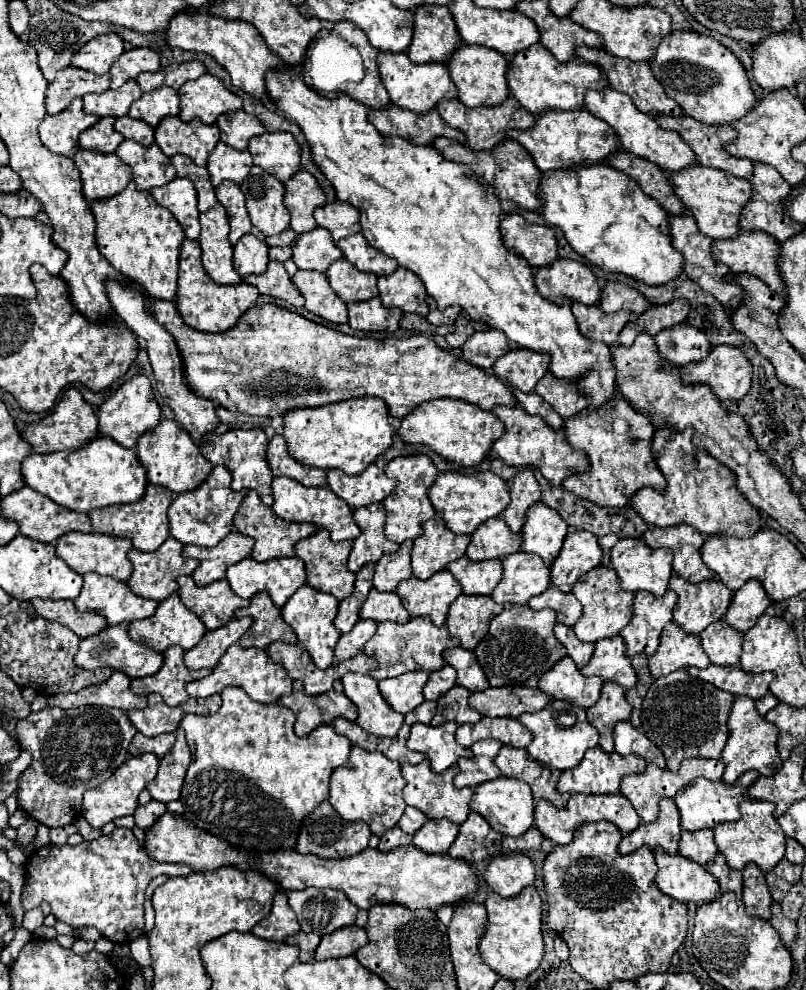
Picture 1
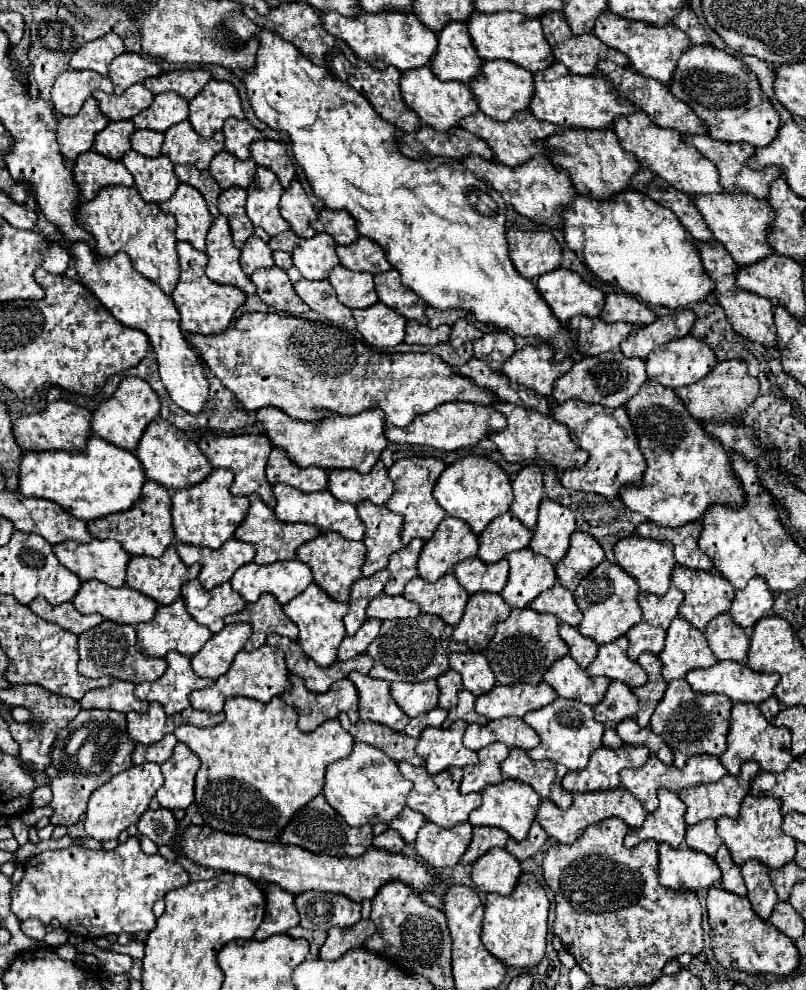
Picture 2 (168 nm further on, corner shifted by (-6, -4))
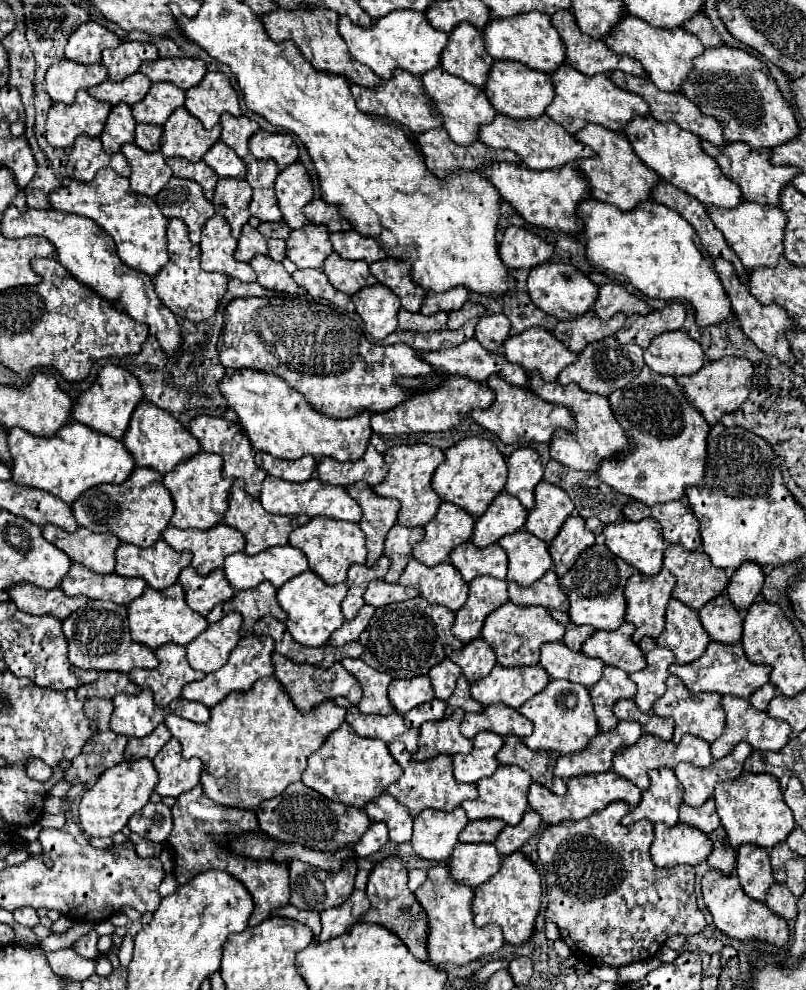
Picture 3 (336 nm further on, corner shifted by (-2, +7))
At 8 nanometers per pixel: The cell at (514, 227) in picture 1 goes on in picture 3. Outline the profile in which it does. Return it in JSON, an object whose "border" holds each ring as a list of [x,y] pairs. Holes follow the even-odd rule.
{"border":[[[507,227],[499,243],[499,257],[507,267],[531,269],[547,263],[553,255],[553,247],[539,235],[523,227]]]}

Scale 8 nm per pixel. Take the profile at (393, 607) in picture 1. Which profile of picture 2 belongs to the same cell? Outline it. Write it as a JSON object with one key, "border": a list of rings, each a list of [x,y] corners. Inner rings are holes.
{"border":[[[375,596],[367,606],[367,618],[377,620],[401,620],[401,618],[415,618],[419,616],[419,606],[405,600],[403,596]]]}

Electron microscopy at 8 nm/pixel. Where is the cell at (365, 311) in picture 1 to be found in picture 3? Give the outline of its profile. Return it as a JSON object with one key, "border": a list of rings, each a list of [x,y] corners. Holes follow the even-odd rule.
{"border":[[[385,285],[363,287],[351,297],[355,301],[359,317],[365,321],[365,329],[373,339],[385,339],[397,329],[397,311],[401,307],[397,295]]]}

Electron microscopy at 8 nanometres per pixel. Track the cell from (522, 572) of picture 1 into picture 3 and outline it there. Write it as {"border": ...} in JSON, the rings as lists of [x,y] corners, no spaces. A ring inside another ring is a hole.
{"border":[[[525,529],[501,537],[499,545],[509,555],[507,581],[517,581],[519,585],[533,585],[533,581],[543,577],[553,567],[547,543]]]}

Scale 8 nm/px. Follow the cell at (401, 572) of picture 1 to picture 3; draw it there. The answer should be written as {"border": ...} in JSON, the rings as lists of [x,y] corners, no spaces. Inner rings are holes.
{"border":[[[393,525],[391,531],[385,537],[385,555],[391,559],[391,569],[385,575],[387,583],[399,583],[399,577],[409,563],[411,549],[415,543],[419,543],[425,535],[423,527],[403,527],[403,525]]]}

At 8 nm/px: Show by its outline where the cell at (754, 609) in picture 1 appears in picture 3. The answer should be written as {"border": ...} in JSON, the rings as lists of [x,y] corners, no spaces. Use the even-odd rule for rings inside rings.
{"border":[[[745,561],[739,569],[735,569],[735,573],[729,579],[727,593],[739,611],[749,609],[749,605],[759,597],[763,579],[765,579],[763,567],[755,565],[753,561]]]}

